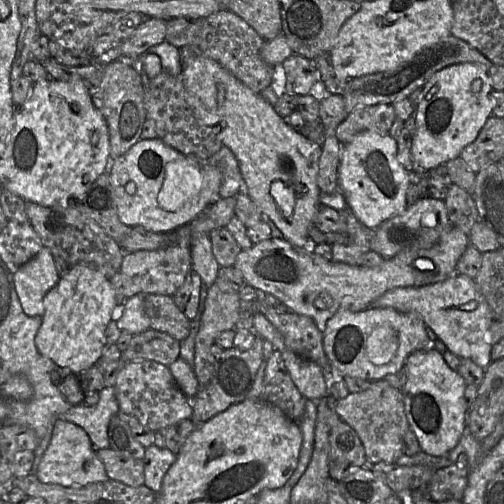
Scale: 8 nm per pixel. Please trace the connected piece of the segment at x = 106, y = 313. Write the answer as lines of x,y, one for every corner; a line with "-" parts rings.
76,264
44,297
45,312
36,334
38,351
59,367
79,375
95,365
107,343
106,330
117,306
111,280
89,264

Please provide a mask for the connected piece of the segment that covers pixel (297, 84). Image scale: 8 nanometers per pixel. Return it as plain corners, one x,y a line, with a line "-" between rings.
294,53
283,61
281,67
286,78
284,94
308,95
313,85
320,80
313,61
302,55

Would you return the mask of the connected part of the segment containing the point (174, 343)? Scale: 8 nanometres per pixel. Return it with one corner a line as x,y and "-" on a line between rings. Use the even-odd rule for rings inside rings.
148,329
133,335
129,346
121,353
120,360
153,360
169,366
179,358
180,342
169,334

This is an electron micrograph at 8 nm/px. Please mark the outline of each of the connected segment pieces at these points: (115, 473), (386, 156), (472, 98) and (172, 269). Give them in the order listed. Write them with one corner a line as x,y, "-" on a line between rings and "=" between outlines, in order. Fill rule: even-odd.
110,447
96,450
96,455
103,463
109,479
131,487
144,485
143,459
135,459
=
371,130
357,134
342,147
338,190
356,218
369,228
377,229
381,223
401,214
408,206
408,171
398,162
396,155
396,141
389,135
380,135
=
480,63
452,64
437,71
422,87
421,100
414,112
416,133
412,137
412,162
423,170
429,170
459,157
463,148
477,138
488,118
492,116
495,107
492,90
493,80
=
189,225
169,233
169,243
156,250
139,250
125,253
119,272
123,279
123,294
130,298
137,294
173,296
192,269
192,234

